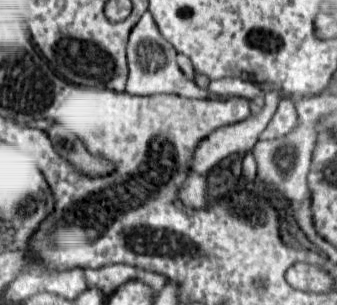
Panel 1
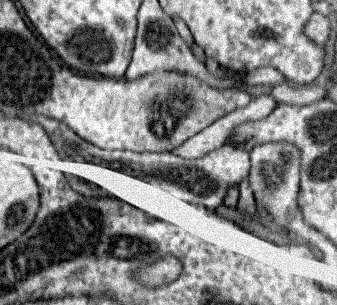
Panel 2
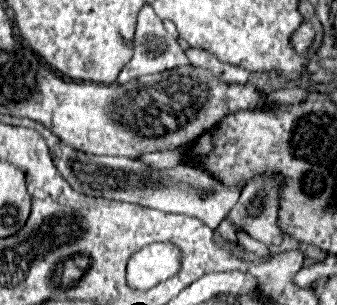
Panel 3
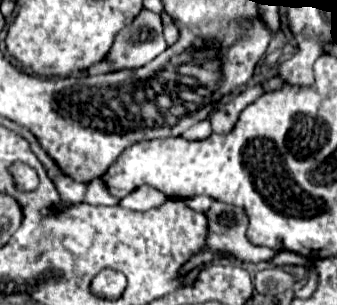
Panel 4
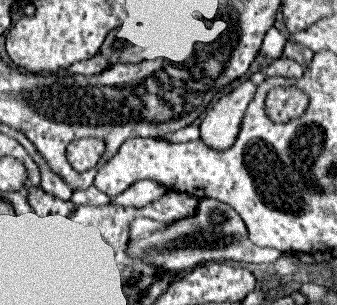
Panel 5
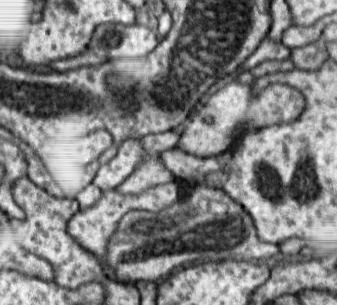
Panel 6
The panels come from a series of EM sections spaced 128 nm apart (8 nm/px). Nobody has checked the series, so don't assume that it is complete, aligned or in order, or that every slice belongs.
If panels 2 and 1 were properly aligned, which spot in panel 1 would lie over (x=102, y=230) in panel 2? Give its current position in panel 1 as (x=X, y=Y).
(x=105, y=221)

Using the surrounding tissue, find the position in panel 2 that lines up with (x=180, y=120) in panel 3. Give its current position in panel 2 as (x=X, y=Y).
(x=181, y=118)

